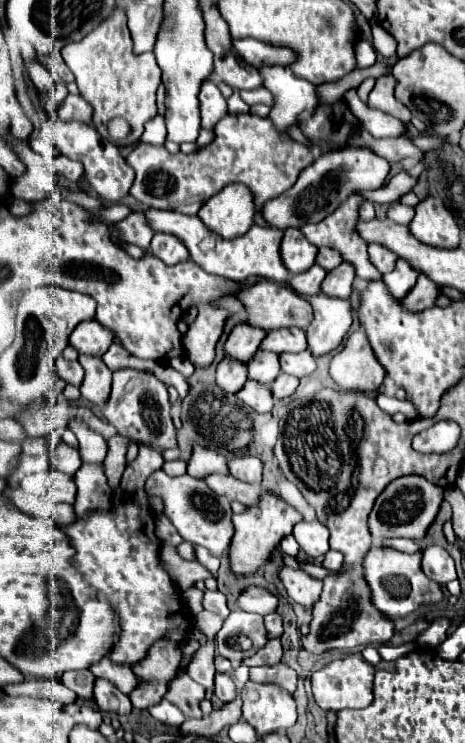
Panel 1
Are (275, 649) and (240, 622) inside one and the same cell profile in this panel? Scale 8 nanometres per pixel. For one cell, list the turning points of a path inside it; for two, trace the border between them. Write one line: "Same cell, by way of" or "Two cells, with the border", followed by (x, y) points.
Two cells, with the border (243, 663), (247, 658), (261, 651), (262, 647), (266, 646), (269, 638)

